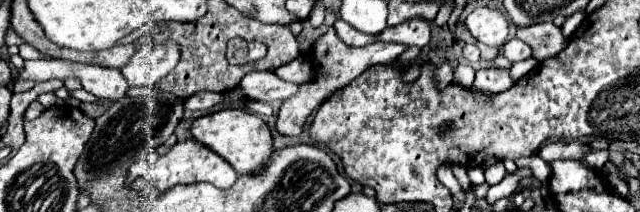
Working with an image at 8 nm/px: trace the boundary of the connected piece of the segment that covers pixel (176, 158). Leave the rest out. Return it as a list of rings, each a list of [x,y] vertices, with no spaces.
[[[183,141],[171,147],[165,155],[161,155],[151,167],[151,181],[159,191],[165,191],[173,185],[193,185],[193,183],[211,183],[219,189],[229,189],[237,181],[235,169],[209,147],[201,145],[199,141]]]

